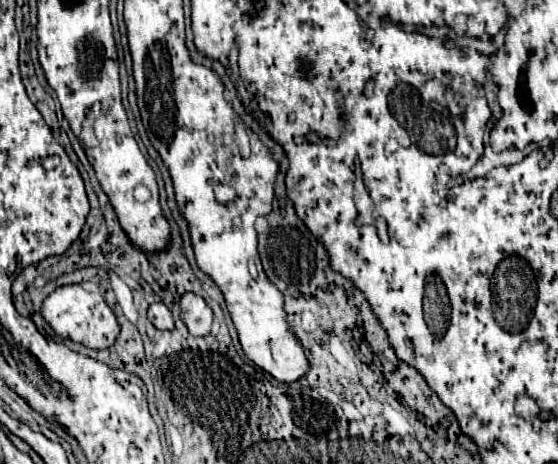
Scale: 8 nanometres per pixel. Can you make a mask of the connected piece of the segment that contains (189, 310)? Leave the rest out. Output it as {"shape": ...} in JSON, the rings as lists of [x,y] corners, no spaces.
{"shape":[[[185,292],[179,300],[181,318],[193,336],[207,336],[213,322],[213,312],[207,302],[191,292]]]}

